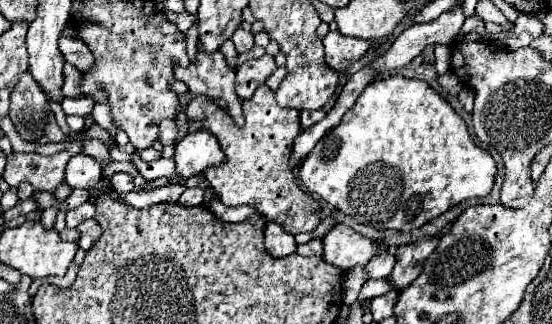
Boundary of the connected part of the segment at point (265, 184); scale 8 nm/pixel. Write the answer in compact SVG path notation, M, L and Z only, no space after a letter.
M266 84L258 86L252 98L242 100L242 110L246 122L238 126L232 116L222 110L210 96L190 94L188 98L188 104L184 108L188 122L202 124L200 128L212 132L226 156L220 166L210 166L204 170L210 188L216 190L222 204L254 206L262 216L282 224L290 234L312 232L320 222L320 206L310 194L300 190L288 164L292 140L300 134L298 110L280 106L274 100L274 92Z

